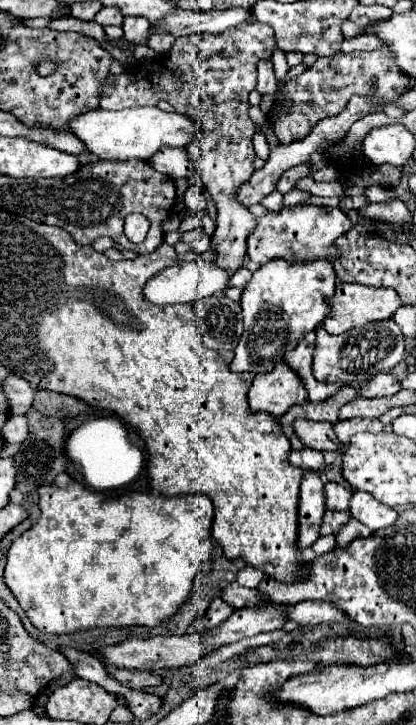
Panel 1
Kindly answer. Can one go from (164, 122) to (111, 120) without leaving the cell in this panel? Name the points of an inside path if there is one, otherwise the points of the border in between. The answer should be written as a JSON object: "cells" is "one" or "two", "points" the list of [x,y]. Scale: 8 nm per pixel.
{"cells":"one","points":[[137,123]]}

